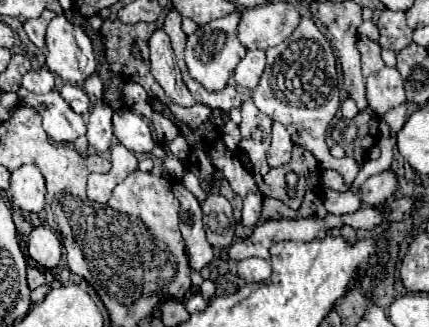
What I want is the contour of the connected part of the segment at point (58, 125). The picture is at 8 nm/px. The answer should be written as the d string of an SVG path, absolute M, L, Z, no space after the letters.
M19 89L19 99L23 105L31 105L43 117L43 129L57 143L73 143L77 137L85 135L85 123L81 115L77 115L67 101L59 95L59 91L49 91L45 95L29 93L27 89Z

